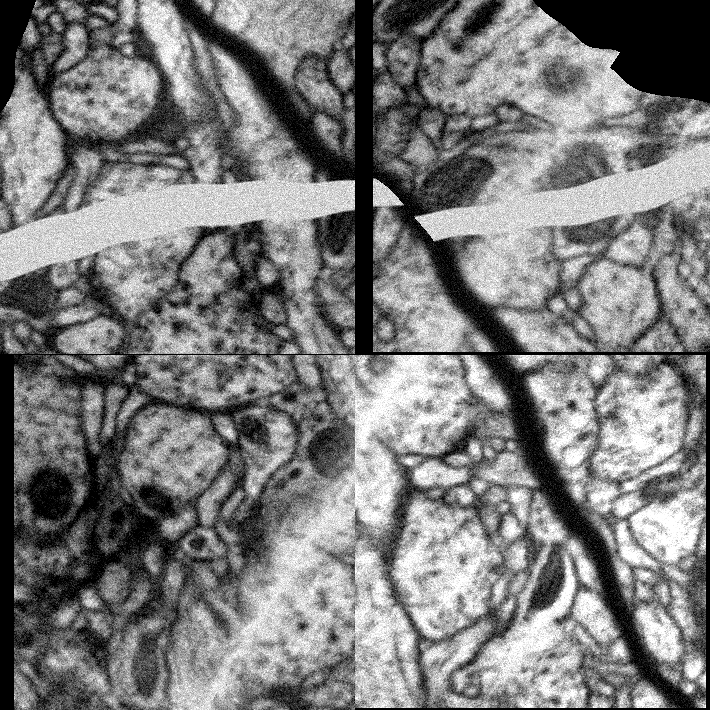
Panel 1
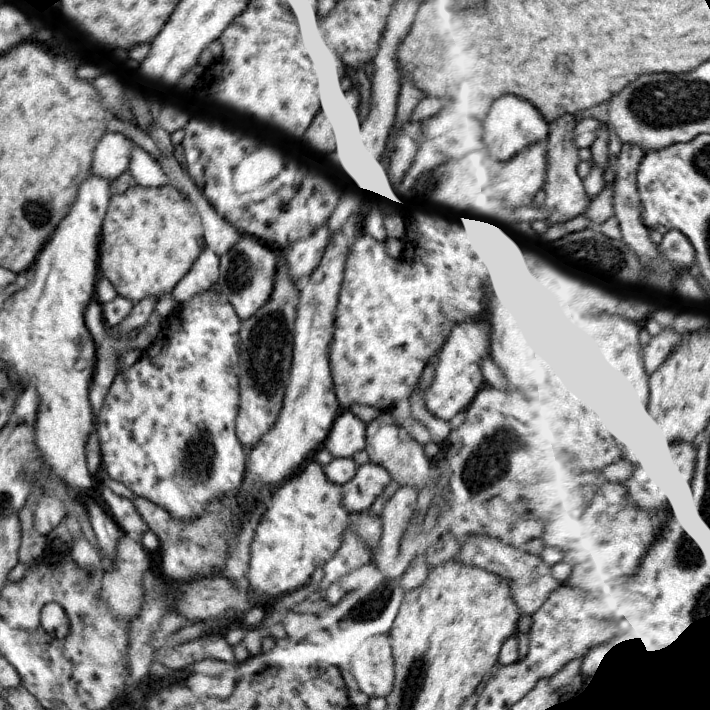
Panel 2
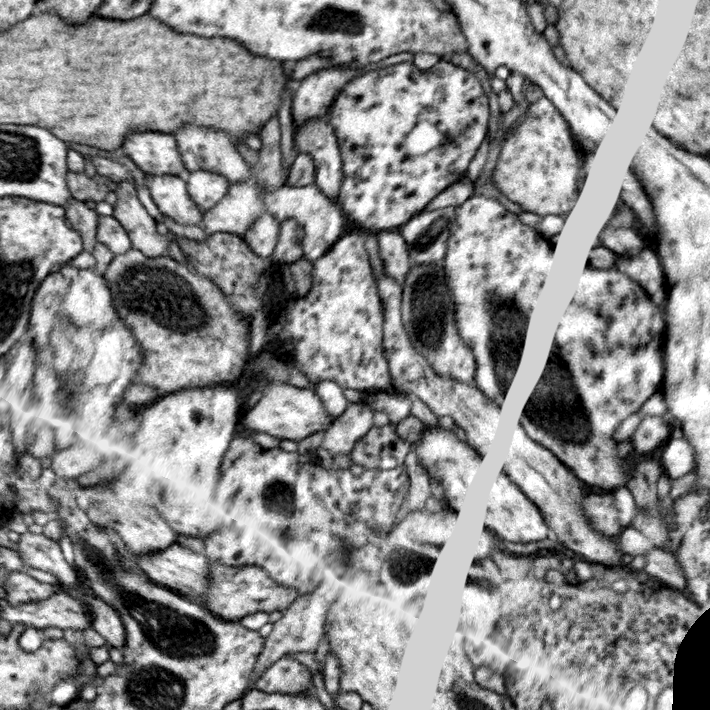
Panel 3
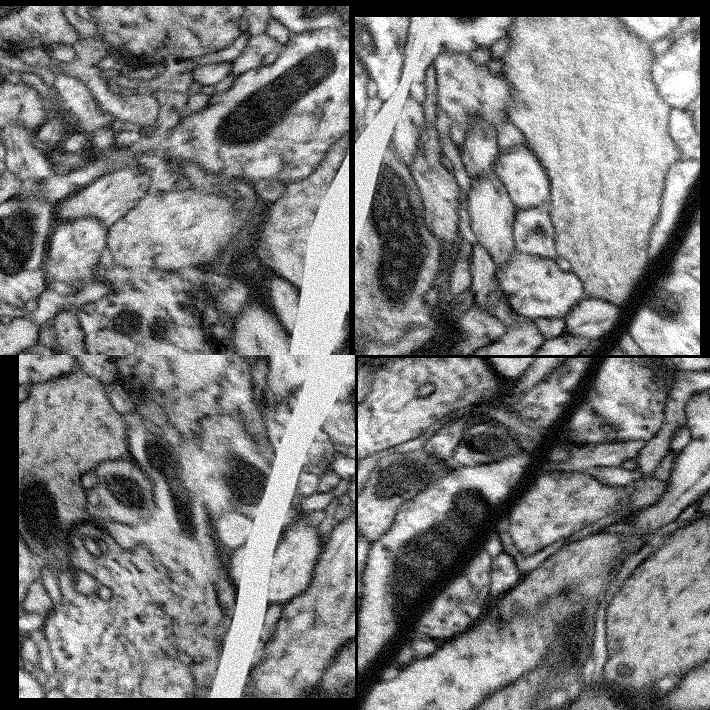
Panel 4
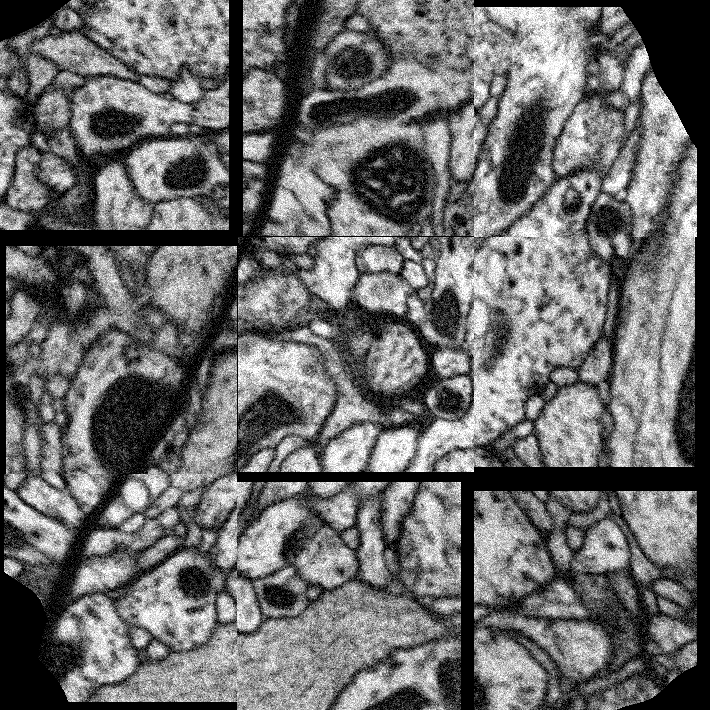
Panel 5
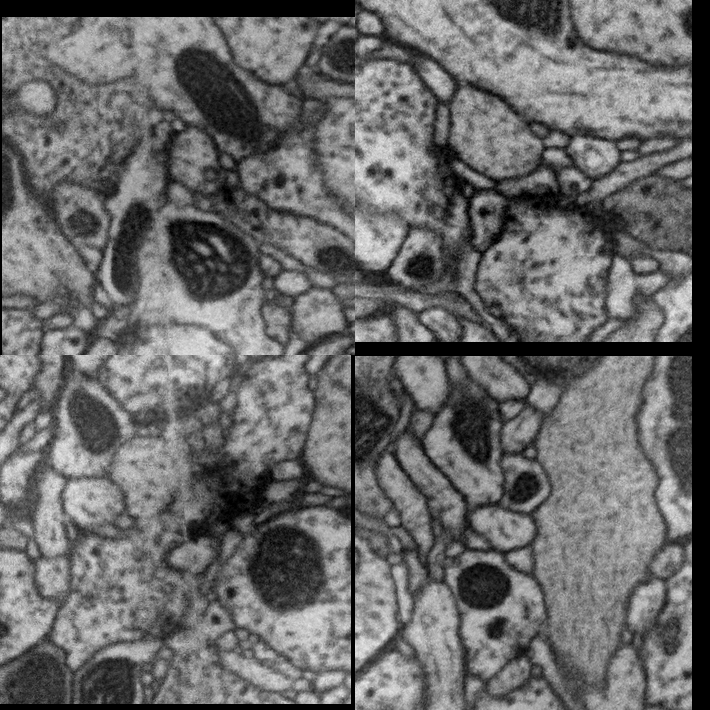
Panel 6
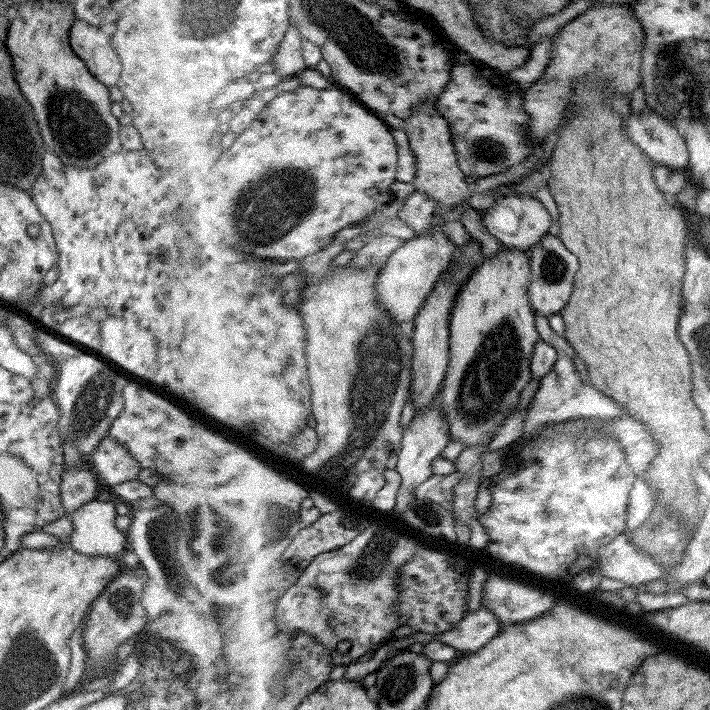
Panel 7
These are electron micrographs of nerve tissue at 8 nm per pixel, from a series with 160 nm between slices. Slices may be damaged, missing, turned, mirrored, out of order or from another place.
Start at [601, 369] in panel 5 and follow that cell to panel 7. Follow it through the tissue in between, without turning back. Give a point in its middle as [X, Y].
[474, 632]

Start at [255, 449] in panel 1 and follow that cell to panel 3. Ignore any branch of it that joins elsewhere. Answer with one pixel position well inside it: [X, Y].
[428, 230]

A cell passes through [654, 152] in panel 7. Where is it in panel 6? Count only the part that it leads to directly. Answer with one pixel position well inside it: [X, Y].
[650, 601]

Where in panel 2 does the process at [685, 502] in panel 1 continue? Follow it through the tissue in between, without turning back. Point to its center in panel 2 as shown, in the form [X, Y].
[572, 625]

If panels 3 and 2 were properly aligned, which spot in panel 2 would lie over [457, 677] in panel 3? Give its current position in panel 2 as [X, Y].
[400, 688]

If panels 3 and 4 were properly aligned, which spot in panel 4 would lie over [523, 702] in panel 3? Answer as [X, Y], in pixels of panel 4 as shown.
[82, 547]

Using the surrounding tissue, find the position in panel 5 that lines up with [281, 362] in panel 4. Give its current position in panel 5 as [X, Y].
[321, 274]

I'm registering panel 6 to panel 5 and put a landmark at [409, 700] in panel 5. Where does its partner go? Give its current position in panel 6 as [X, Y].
[677, 422]

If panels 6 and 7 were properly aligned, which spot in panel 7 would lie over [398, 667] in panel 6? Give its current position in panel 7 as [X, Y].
[379, 86]

